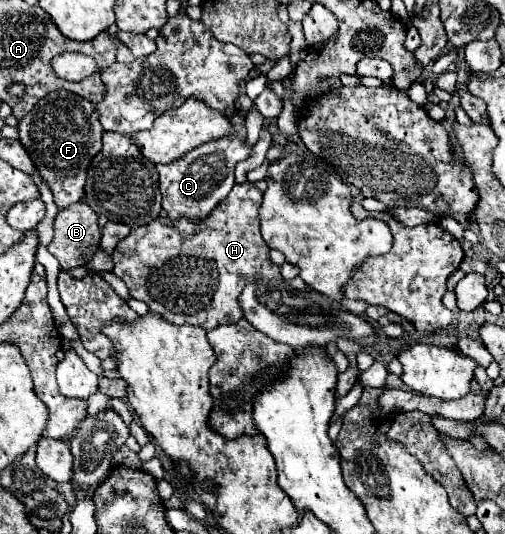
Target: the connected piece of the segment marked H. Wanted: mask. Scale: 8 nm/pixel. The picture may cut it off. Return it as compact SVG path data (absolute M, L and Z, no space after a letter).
M245 182L245 184L235 184L233 190L227 194L227 198L209 214L209 218L205 218L203 222L187 222L187 220L179 220L175 222L175 226L167 220L167 218L157 218L149 224L143 224L143 226L137 226L129 232L129 236L125 236L113 250L113 262L115 262L115 268L113 272L127 284L129 288L129 294L135 298L135 300L143 300L151 312L159 314L161 318L165 318L167 322L171 324L193 324L193 326L199 326L199 328L205 328L205 330L213 330L221 324L235 324L237 320L243 318L243 310L241 310L241 304L239 304L239 294L243 292L243 288L251 282L255 282L260 278L275 278L275 264L273 264L269 258L270 248L265 246L263 238L261 238L261 230L259 230L259 208L261 208L261 196L263 192L251 184L251 182Z

